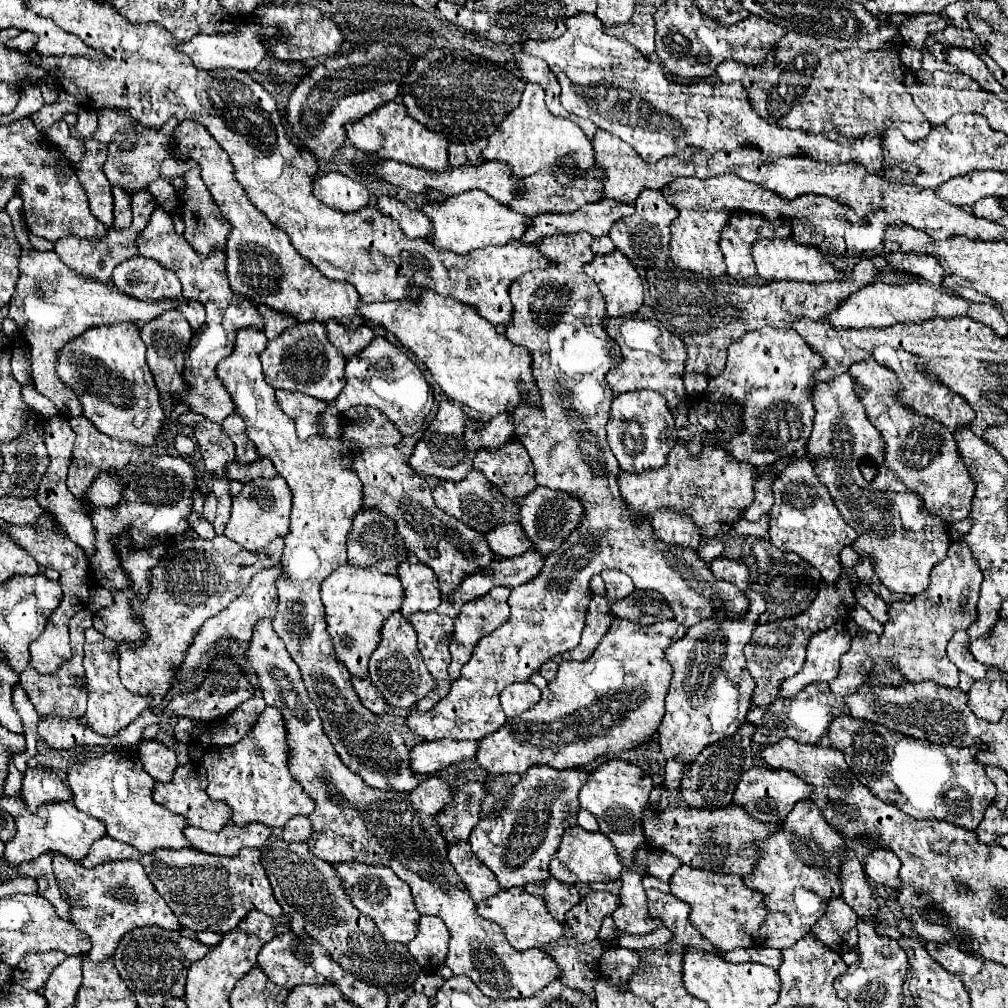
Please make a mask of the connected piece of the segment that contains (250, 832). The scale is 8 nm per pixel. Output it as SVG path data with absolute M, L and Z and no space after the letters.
M247 824L247 826L225 826L221 832L211 834L201 828L189 826L185 830L187 840L191 840L191 846L195 850L217 854L217 856L237 856L241 848L245 846L263 846L265 840L273 834L273 830L265 824Z

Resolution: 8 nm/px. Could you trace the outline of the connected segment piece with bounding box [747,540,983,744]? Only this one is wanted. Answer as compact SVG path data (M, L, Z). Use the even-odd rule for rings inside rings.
M963 540L953 542L949 552L947 552L947 558L933 568L929 588L923 594L913 596L909 602L893 602L889 606L891 620L885 624L885 632L881 636L877 636L873 632L863 632L863 630L859 630L857 636L853 636L851 650L841 658L841 670L839 670L839 676L835 680L831 680L831 682L813 682L813 684L805 686L797 696L777 698L773 704L769 704L765 708L751 706L749 712L747 712L747 720L749 720L749 724L755 726L753 742L757 742L757 744L775 744L781 738L795 738L801 744L817 744L819 738L827 734L827 728L829 728L829 724L835 716L849 714L845 698L855 694L865 684L869 684L869 686L899 686L903 682L933 680L939 686L957 688L959 670L947 658L945 646L957 630L969 628L969 624L973 622L973 616L977 616L975 610L977 610L981 580L983 580L983 574L979 570L977 560L973 558L973 552L971 552L969 544L965 544Z

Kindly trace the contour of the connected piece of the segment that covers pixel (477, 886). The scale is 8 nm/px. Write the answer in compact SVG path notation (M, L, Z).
M457 840L457 844L451 844L451 848L449 848L451 864L457 868L461 880L465 882L475 904L479 904L481 900L501 892L501 886L499 886L495 874L485 864L477 862L471 854L473 854L473 850L467 840Z

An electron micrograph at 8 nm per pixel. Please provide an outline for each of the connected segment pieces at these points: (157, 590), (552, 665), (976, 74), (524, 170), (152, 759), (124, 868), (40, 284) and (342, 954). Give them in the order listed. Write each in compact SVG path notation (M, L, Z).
M224 534L216 535L213 540L193 538L175 542L169 548L169 556L163 558L161 564L151 572L149 598L145 602L133 600L135 612L143 616L149 638L139 648L129 644L119 646L119 676L123 686L131 694L151 698L151 708L161 706L165 694L177 678L177 670L185 660L185 652L193 644L203 622L227 608L227 604L249 586L251 578L261 572L261 568L279 564L285 546L283 540L285 538L279 536L257 552L247 552Z
M557 656L557 658L551 658L549 662L545 662L541 668L539 668L539 674L545 678L545 680L553 680L555 678L555 672L557 672L557 666L559 666L559 662L563 662L563 658L561 656Z
M949 48L947 50L947 62L957 66L961 74L973 76L973 80L977 80L981 84L981 88L989 90L991 72L987 70L985 62L979 56L975 56L975 52L963 50L963 48Z
M525 84L525 92L521 96L519 106L513 112L509 112L509 116L505 116L501 128L497 128L497 132L493 132L489 136L489 144L483 148L481 156L485 160L507 162L513 168L513 172L517 172L521 178L527 178L539 170L551 170L557 174L557 180L561 180L561 184L569 184L573 178L567 174L561 176L561 172L557 172L557 164L555 164L557 156L565 156L565 154L573 156L577 160L581 172L585 172L595 162L593 146L577 124L573 124L571 120L553 116L545 108L543 98L545 98L545 94L543 94L541 86Z
M155 740L141 744L139 758L151 776L173 776L173 772L177 768L175 750L167 748L165 744L159 744Z
M51 852L53 856L53 870L57 876L59 892L65 898L65 902L71 906L69 918L71 922L89 936L93 948L89 952L91 962L99 964L113 956L119 940L139 926L159 926L167 930L181 930L177 916L169 910L161 894L153 888L153 884L147 880L147 874L143 866L137 860L121 860L103 864L101 868L81 868L79 862L69 860L65 856L57 856L57 852Z
M29 250L23 252L19 258L21 276L17 280L15 292L9 302L9 318L13 318L31 346L31 366L33 366L33 380L35 390L47 396L63 416L83 416L83 408L77 400L77 394L71 386L67 386L57 376L57 354L65 344L81 336L85 330L103 326L103 324L117 324L117 322L149 322L161 316L167 310L175 310L179 306L177 300L163 300L163 302L141 302L125 292L117 290L111 282L101 282L95 278L85 278L65 266L55 252L37 252Z
M275 840L269 846L263 846L261 864L267 872L277 904L289 916L293 932L311 936L357 980L383 986L389 994L413 986L421 974L421 966L409 956L405 944L385 942L377 924L353 906L333 864L313 856L305 842L289 844L285 840Z

